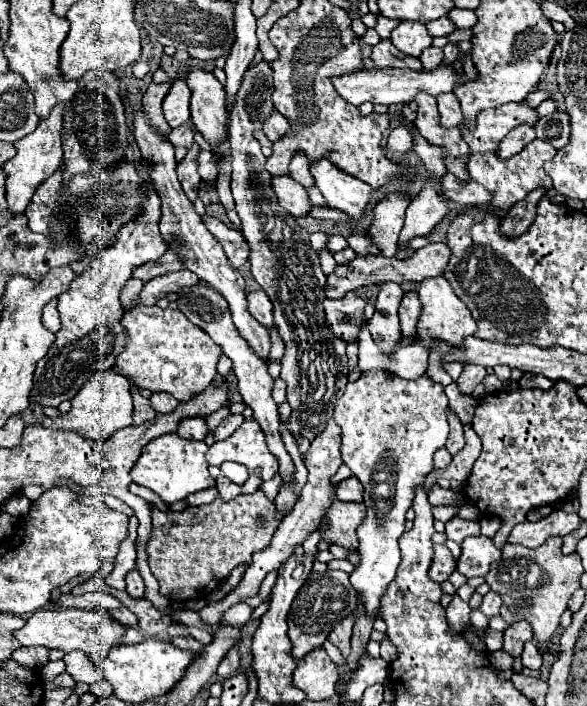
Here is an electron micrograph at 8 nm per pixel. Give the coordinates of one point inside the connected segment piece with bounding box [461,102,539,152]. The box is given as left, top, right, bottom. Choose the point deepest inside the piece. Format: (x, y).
(492, 125)

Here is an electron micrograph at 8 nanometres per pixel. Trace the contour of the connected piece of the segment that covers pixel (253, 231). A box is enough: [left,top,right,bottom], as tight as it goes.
[229,60,349,442]

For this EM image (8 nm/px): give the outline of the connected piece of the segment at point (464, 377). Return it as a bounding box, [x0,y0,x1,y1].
[457,364,485,394]

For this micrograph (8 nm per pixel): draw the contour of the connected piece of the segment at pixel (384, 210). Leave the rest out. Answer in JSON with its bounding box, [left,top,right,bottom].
[369,196,409,256]

